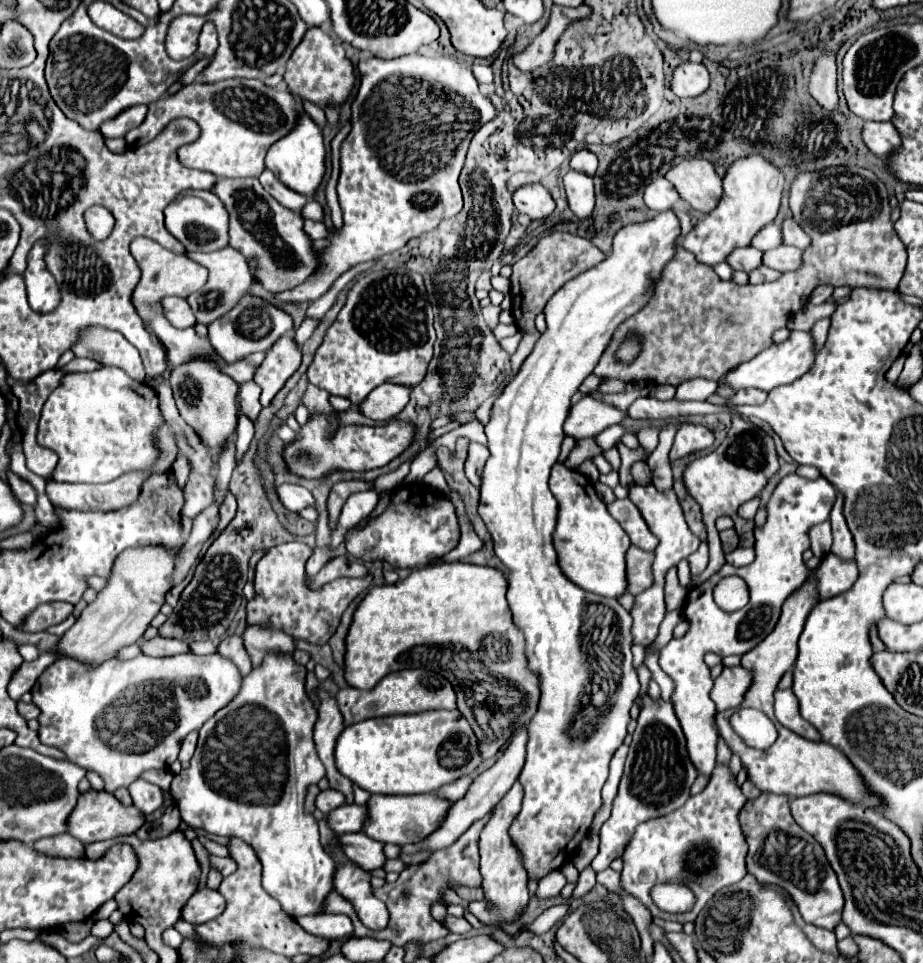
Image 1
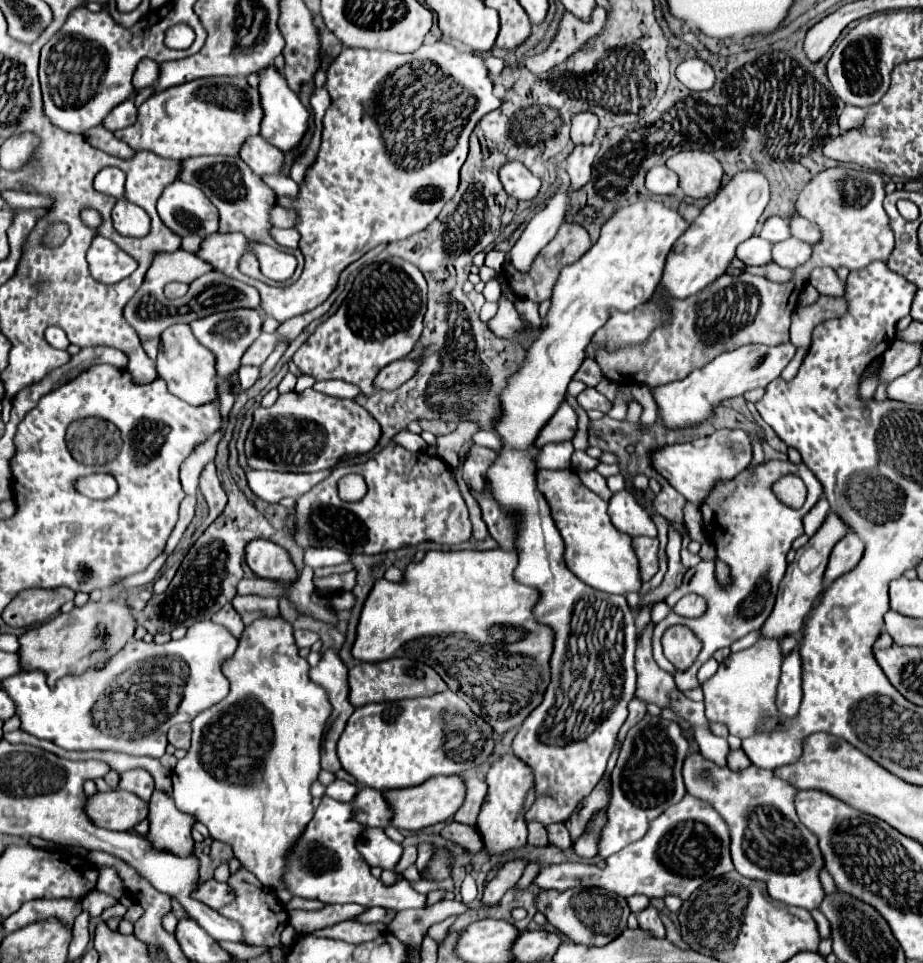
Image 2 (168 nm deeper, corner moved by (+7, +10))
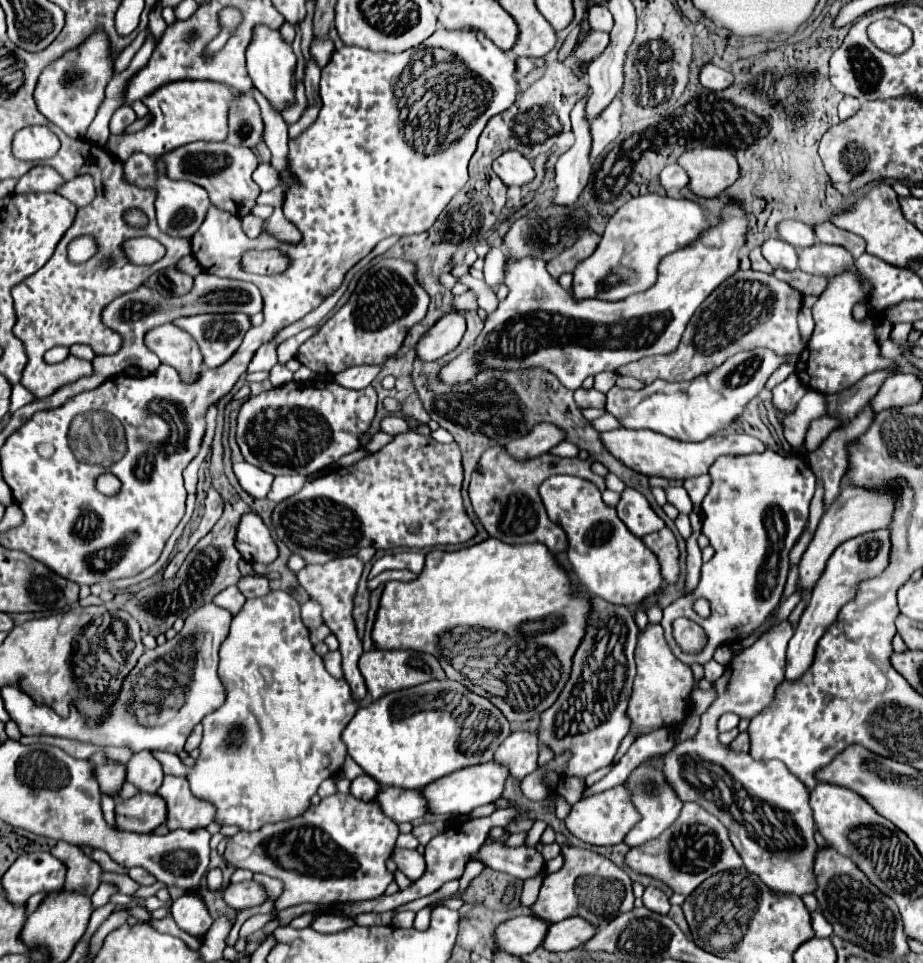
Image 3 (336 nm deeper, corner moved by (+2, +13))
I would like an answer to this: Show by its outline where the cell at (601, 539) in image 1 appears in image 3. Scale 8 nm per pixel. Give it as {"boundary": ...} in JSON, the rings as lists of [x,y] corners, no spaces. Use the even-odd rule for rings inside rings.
{"boundary":[[[554,475],[540,487],[540,497],[548,511],[548,517],[558,523],[570,541],[568,561],[576,579],[600,599],[614,605],[632,607],[654,595],[664,579],[656,555],[644,545],[644,541],[628,531],[618,519],[616,509],[602,501],[598,487],[586,479],[570,475]]]}

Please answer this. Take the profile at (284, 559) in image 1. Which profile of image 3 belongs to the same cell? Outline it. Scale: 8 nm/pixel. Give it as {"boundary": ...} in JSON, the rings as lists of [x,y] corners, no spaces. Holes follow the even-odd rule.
{"boundary":[[[248,511],[238,521],[236,549],[250,563],[252,561],[272,563],[278,557],[278,549],[268,527],[262,523],[260,515],[256,515],[254,511]]]}

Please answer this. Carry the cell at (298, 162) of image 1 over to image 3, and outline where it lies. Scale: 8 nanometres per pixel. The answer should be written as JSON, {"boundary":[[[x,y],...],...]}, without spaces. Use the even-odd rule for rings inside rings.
{"boundary":[[[258,25],[254,29],[250,47],[246,49],[246,61],[248,61],[248,73],[254,81],[254,87],[268,97],[268,101],[282,111],[286,105],[294,101],[294,69],[296,69],[296,55],[292,51],[292,45],[284,41],[280,31],[270,29],[266,25]]]}

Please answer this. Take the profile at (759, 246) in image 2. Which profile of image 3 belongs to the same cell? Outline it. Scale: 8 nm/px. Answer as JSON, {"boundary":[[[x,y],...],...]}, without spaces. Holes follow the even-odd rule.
{"boundary":[[[768,239],[762,245],[762,255],[774,269],[798,269],[796,249],[782,239]]]}

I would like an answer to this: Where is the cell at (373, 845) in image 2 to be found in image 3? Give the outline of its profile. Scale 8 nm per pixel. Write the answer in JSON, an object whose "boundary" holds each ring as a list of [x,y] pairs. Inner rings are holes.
{"boundary":[[[394,849],[392,853],[398,869],[410,879],[410,881],[416,881],[422,877],[422,873],[426,871],[426,861],[424,861],[424,855],[418,853],[418,851],[410,851],[410,849]]]}

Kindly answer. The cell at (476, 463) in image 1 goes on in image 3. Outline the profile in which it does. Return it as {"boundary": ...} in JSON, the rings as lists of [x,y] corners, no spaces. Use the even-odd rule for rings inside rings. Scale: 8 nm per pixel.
{"boundary":[[[490,447],[478,461],[472,481],[468,487],[468,495],[472,501],[472,509],[484,529],[490,537],[496,537],[504,543],[544,543],[554,551],[554,555],[562,555],[568,549],[568,539],[564,529],[556,527],[542,505],[542,499],[538,495],[538,487],[544,479],[552,475],[582,475],[582,479],[592,481],[600,491],[606,489],[604,477],[590,471],[590,463],[594,459],[560,459],[550,453],[540,455],[530,461],[514,461],[504,451],[504,447]]]}

